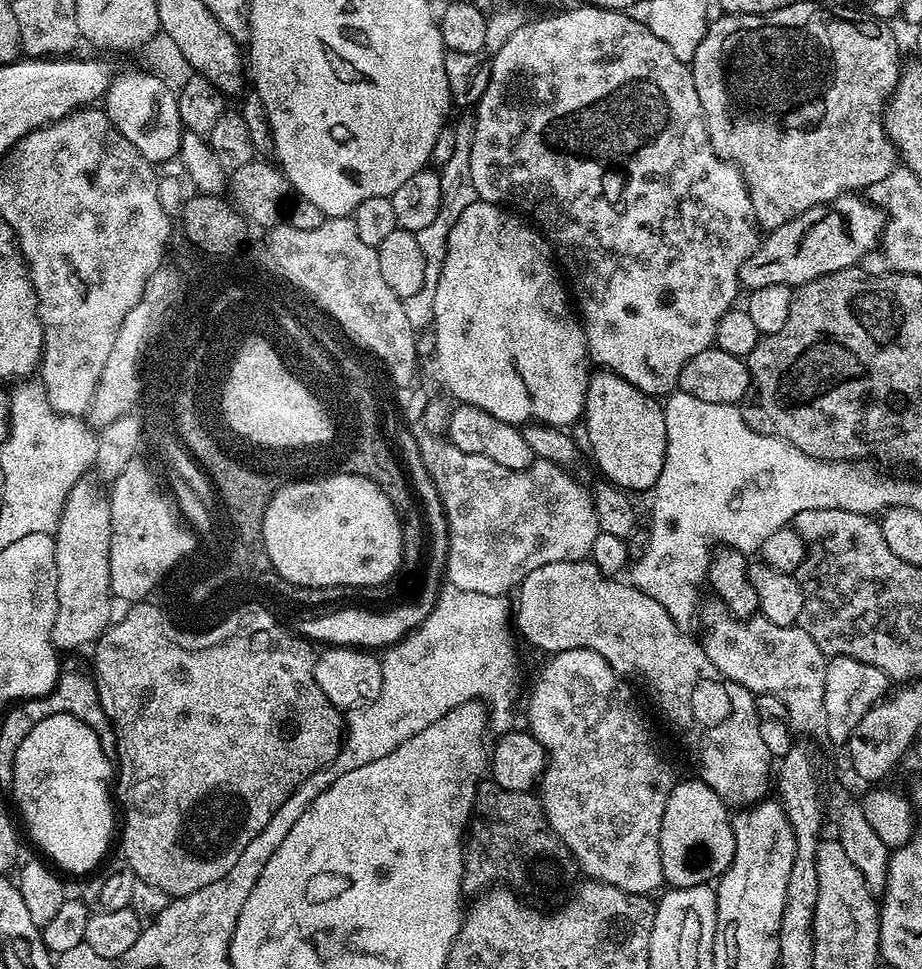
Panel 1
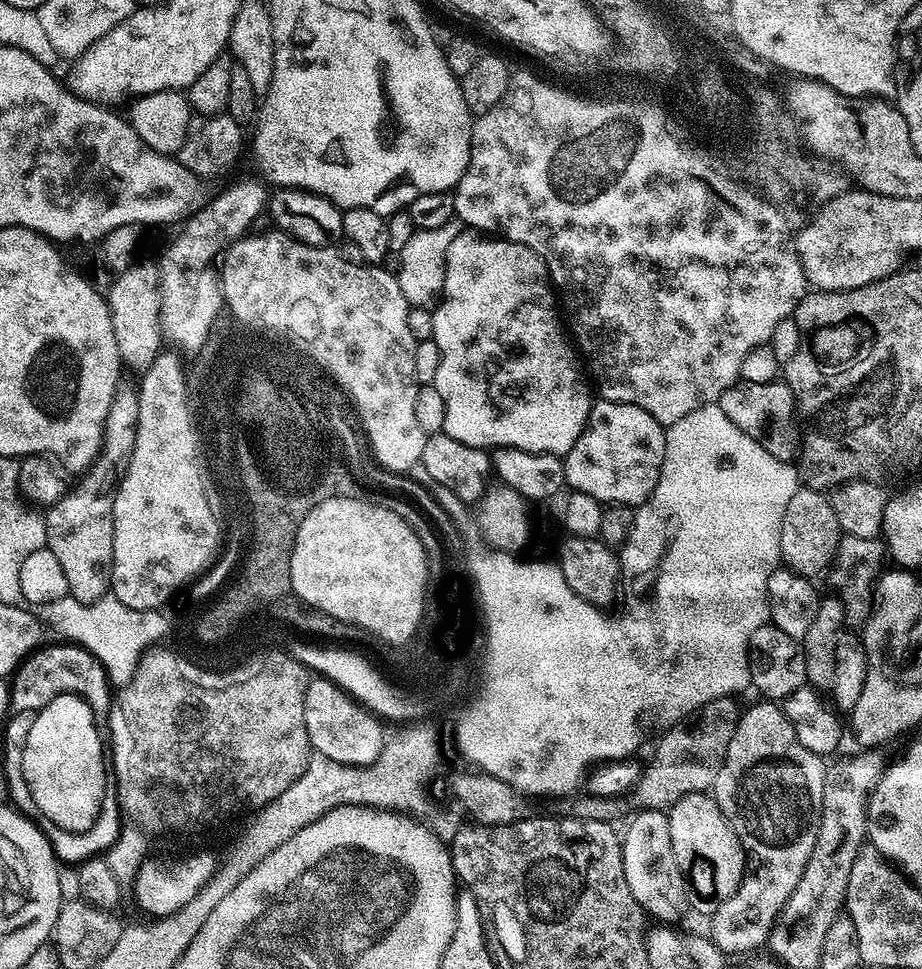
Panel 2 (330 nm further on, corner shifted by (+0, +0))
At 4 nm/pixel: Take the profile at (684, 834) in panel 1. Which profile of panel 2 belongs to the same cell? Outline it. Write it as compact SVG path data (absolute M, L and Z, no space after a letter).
M695 792L683 796L677 804L667 809L670 822L670 842L674 842L674 858L678 858L678 870L684 875L684 893L688 896L688 904L696 912L711 914L717 912L738 890L746 875L746 853L738 834L730 826L730 822L716 805L715 799L708 792Z

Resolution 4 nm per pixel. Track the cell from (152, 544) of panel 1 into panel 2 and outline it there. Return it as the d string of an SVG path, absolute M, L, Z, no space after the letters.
M160 351L151 366L143 369L141 376L144 377L139 377L140 397L134 450L112 497L114 562L110 592L118 598L118 602L126 602L126 606L134 610L163 609L163 604L175 594L176 588L183 584L183 588L191 585L217 559L222 548L220 520L216 517L216 508L208 493L209 461L206 459L206 448L195 434L190 434L190 424L196 419L197 413L192 410L186 360L179 351L172 351Z

